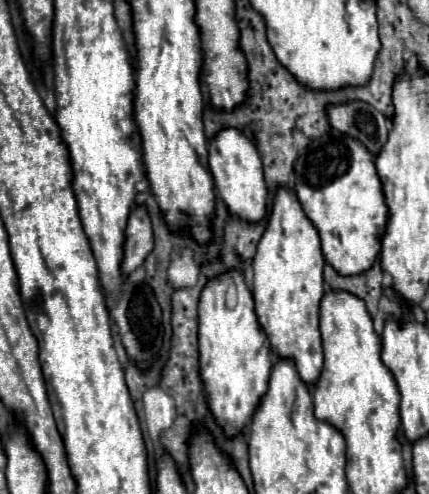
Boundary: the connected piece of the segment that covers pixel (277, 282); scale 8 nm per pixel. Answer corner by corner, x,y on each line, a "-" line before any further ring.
287,188
277,190
273,212
253,258
253,300
257,320
269,338
271,352
293,360
301,380
315,384
323,368
319,334
319,302
323,296
323,254
315,226
309,222
297,196

